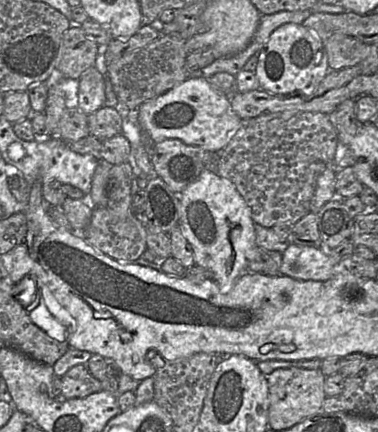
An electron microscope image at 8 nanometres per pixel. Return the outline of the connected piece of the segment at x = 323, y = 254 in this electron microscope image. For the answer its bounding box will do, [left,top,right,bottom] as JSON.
[280,243,338,281]

